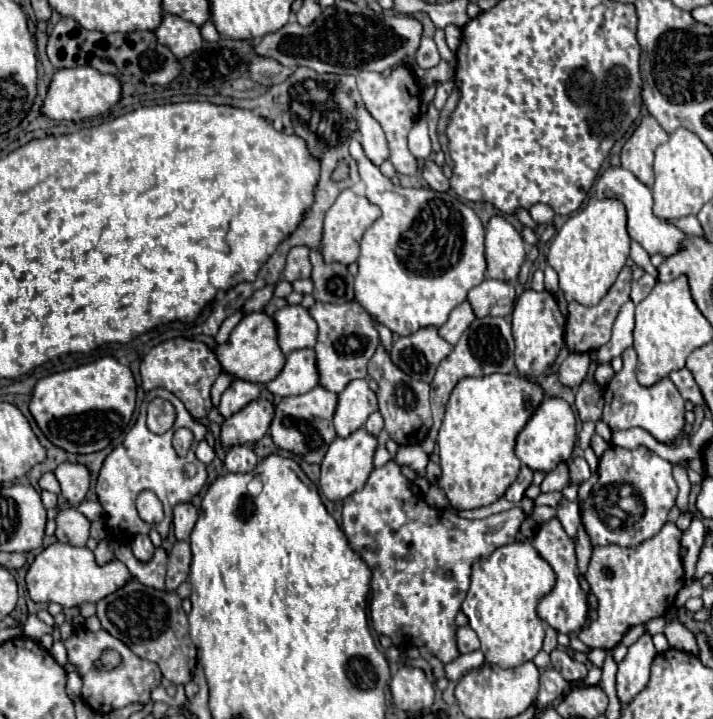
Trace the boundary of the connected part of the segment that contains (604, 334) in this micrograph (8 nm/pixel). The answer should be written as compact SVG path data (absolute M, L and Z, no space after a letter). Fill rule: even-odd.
M624 266L612 284L612 288L606 292L606 296L596 306L580 306L578 302L568 304L568 320L566 320L566 348L570 352L594 352L596 348L604 346L610 340L612 324L620 312L620 306L628 302L630 298L630 282L632 282L632 268Z

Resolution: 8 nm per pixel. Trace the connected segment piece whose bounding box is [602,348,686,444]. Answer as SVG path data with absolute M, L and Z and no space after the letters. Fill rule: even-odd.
M628 348L622 354L622 360L624 360L624 368L614 376L614 380L604 390L606 406L604 406L602 422L608 424L608 428L612 432L640 426L640 428L648 430L658 442L672 444L672 442L680 440L682 430L684 430L684 412L686 412L684 402L686 400L680 396L674 382L670 378L664 378L658 384L644 388L636 380L636 352L634 352L634 348Z

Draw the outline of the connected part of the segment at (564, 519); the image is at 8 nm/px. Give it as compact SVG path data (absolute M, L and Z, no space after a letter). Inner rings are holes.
M562 498L556 510L558 510L558 516L556 516L556 518L560 520L562 528L566 530L566 534L568 534L570 538L576 540L576 530L578 530L578 524L580 524L578 504L576 504L576 502L570 502L570 500L566 500L566 498Z

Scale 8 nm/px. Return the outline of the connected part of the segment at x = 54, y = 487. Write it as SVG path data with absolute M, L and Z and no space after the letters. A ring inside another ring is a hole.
M52 472L42 474L40 480L38 480L38 486L40 486L42 490L48 490L48 492L54 492L54 494L60 494L60 484L58 484L58 480L56 480L56 476L54 476Z

